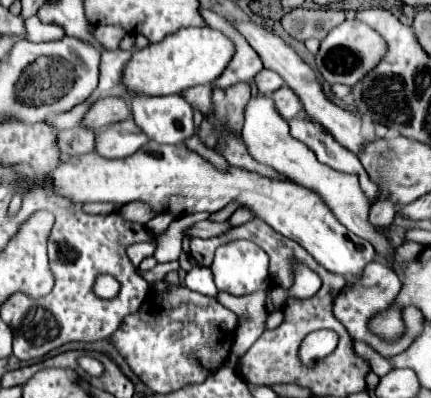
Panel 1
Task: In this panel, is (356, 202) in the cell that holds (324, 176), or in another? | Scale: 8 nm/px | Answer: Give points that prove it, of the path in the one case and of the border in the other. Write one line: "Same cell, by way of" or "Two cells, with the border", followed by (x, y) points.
Same cell, by way of (352, 198)

